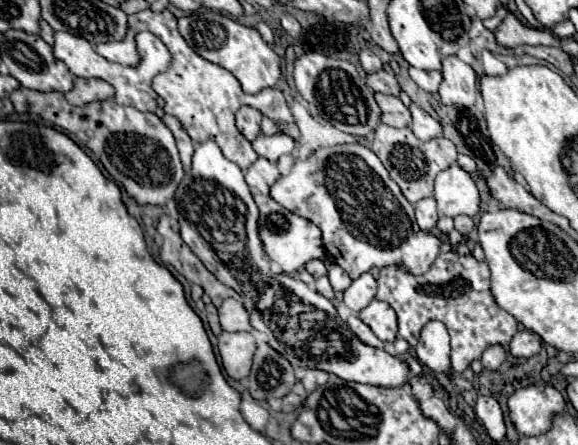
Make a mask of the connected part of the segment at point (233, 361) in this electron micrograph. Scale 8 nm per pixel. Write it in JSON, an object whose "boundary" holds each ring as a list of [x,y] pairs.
{"boundary":[[[221,332],[217,348],[225,372],[235,380],[247,378],[251,370],[251,358],[257,348],[255,338],[249,332]]]}

